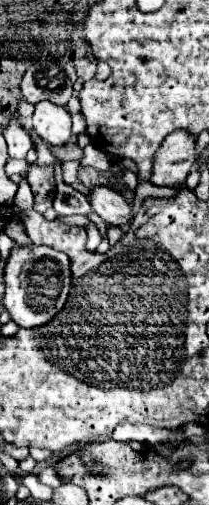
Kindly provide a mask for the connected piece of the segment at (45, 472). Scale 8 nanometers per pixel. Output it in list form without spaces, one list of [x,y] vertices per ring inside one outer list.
[[[52,467],[40,469],[40,471],[38,471],[38,479],[40,479],[44,485],[48,485],[48,487],[58,487],[60,483],[64,483],[64,481],[54,473]]]

